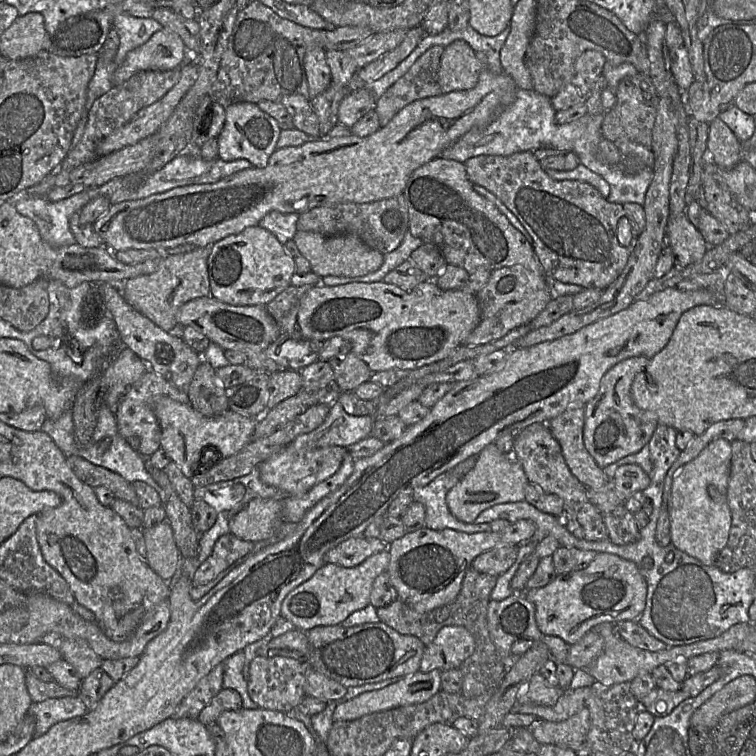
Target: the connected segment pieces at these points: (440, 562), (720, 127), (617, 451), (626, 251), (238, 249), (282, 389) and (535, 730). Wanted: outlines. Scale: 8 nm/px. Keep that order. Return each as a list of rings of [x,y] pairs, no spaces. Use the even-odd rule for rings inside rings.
[[[527,519],[517,520],[499,532],[473,534],[450,528],[433,530],[424,526],[407,532],[388,545],[390,560],[386,573],[397,591],[398,600],[417,612],[428,612],[451,603],[458,596],[466,572],[478,555],[496,547],[525,543],[535,531],[535,523]]]
[[[719,118],[709,124],[708,158],[719,169],[731,169],[742,160],[741,142]]]
[[[635,356],[615,364],[602,377],[597,394],[585,404],[584,445],[601,468],[639,452],[649,443],[658,425],[657,416],[638,408],[631,395],[634,377],[648,361],[645,356]]]
[[[531,151],[508,156],[479,155],[464,165],[468,179],[496,195],[526,229],[548,281],[605,290],[621,274],[639,236],[634,221],[629,218],[631,243],[622,246],[618,242],[618,222],[628,218],[621,204],[608,202],[586,182],[552,179]]]
[[[252,226],[212,245],[208,258],[210,295],[232,305],[266,305],[289,287],[295,262],[268,230]]]
[[[280,369],[274,373],[268,374],[270,374],[270,376],[266,411],[302,390],[300,371]]]
[[[583,708],[563,721],[537,720],[531,727],[531,733],[539,745],[553,744],[576,752],[584,743],[589,727],[589,711]]]

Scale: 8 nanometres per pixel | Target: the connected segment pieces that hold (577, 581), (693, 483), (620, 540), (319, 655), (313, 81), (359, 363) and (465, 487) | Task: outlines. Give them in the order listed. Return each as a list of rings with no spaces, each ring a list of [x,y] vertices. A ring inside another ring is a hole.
[[[598,553],[586,568],[557,575],[544,587],[526,589],[524,595],[535,606],[539,630],[573,645],[600,623],[637,621],[646,606],[647,583],[634,562]]]
[[[718,438],[678,469],[672,481],[670,543],[707,566],[714,566],[730,534],[732,515],[727,501],[730,466],[731,442]]]
[[[624,505],[603,514],[603,521],[608,531],[609,540],[617,545],[627,545],[640,538],[640,529],[634,515]]]
[[[383,622],[353,627],[316,626],[306,631],[310,643],[308,663],[314,671],[347,688],[405,677],[419,671],[425,645],[413,635],[404,635]]]
[[[312,47],[304,56],[304,68],[308,80],[309,99],[323,93],[332,83],[331,70],[326,60],[326,51]]]
[[[351,351],[329,361],[333,371],[337,391],[354,392],[362,383],[368,382],[372,371],[368,365]]]
[[[494,442],[479,453],[473,469],[448,491],[446,503],[455,518],[465,523],[474,523],[478,515],[490,507],[525,500],[528,483],[521,464],[512,455],[502,453]]]

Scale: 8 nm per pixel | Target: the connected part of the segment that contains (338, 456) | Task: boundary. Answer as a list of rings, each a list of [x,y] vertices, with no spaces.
[[[290,443],[258,465],[260,479],[263,483],[277,488],[285,497],[300,497],[316,484],[332,476],[347,453],[348,448],[341,446],[296,448]]]

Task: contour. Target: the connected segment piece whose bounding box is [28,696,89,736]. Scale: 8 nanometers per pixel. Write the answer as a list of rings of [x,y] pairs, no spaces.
[[[69,696],[33,702],[28,713],[36,718],[35,736],[38,736],[46,733],[56,723],[82,716],[88,711],[79,696]]]

